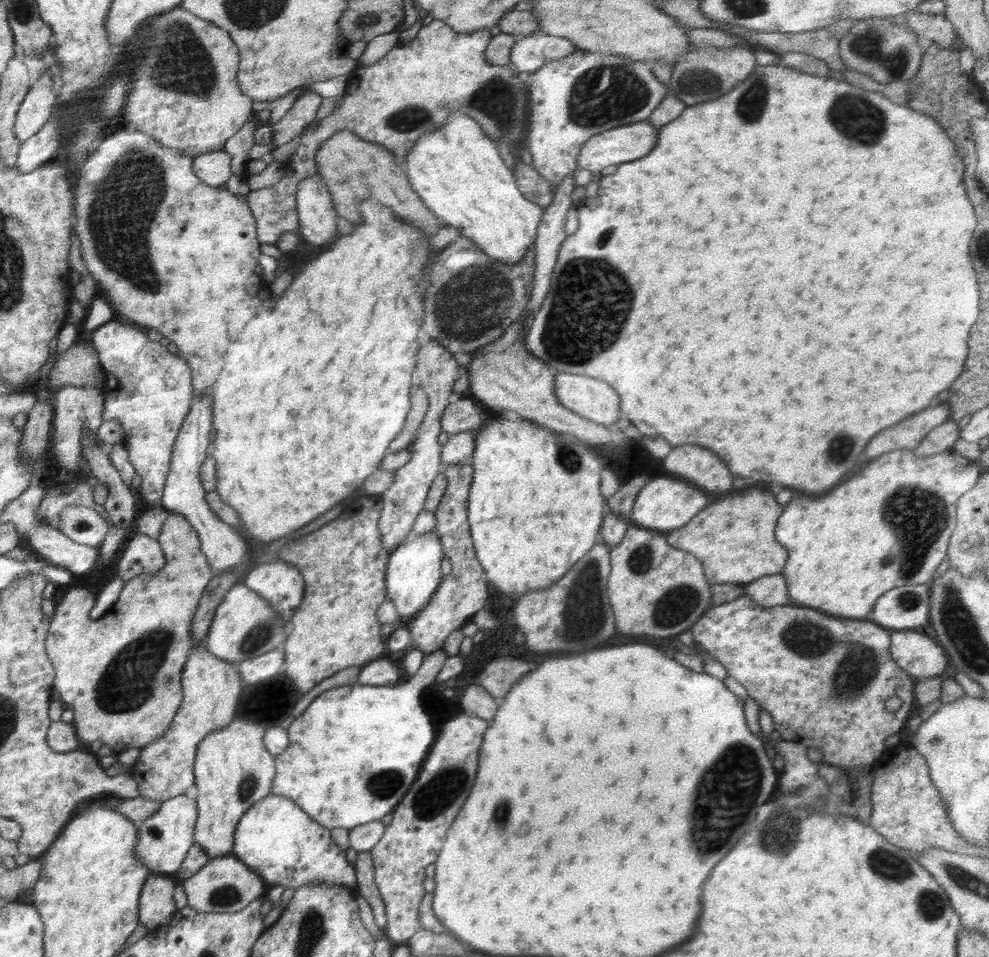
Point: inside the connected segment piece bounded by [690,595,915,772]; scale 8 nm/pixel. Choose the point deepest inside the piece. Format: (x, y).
(786, 656)

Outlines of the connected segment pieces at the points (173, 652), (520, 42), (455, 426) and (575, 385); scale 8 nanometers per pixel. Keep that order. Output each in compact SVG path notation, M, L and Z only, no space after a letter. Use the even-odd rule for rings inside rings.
M162 507L147 510L136 520L138 533L151 536L159 542L166 564L154 575L139 574L121 590L111 610L101 618L102 624L84 622L85 586L70 588L55 606L51 629L46 640L48 658L56 667L55 689L64 708L72 709L72 724L77 739L84 747L101 740L115 754L128 748L144 748L160 738L172 722L183 699L181 674L191 649L192 620L206 585L215 575L201 552L197 532L181 516L169 514Z
M536 32L516 39L511 46L510 66L520 74L536 73L544 64L567 57L576 49L577 46L566 38Z
M465 394L450 403L441 416L441 432L455 435L464 430L481 429L489 419L484 419L481 406L471 395Z
M555 375L558 402L589 421L614 427L622 417L620 395L603 380L584 375Z

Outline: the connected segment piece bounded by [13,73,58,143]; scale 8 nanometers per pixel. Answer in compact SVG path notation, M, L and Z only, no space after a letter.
M39 73L39 77L31 84L16 113L13 131L20 143L34 136L54 115L53 110L57 110L51 76Z

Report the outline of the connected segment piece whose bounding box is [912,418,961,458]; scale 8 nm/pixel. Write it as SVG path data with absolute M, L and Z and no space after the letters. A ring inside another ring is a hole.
M949 418L946 422L930 429L930 432L912 451L918 458L924 458L944 451L952 450L954 442L960 438L958 424Z

